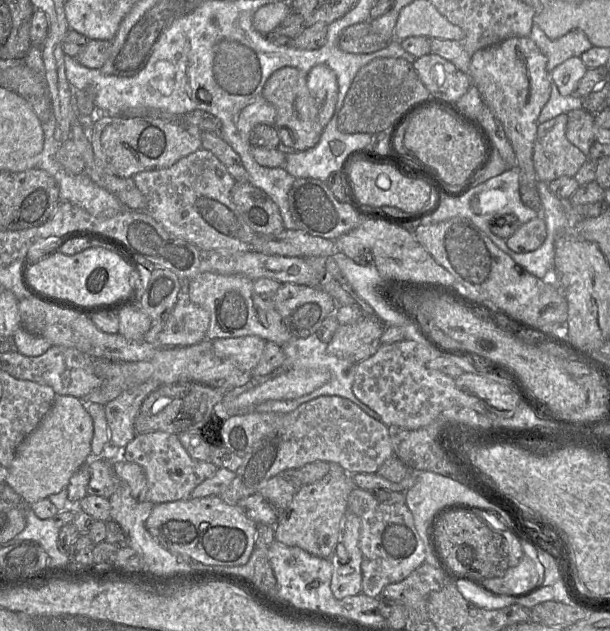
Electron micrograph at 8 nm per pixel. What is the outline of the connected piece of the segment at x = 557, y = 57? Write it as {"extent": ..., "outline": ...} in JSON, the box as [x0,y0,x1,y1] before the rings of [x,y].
{"extent":[529,23,592,73],"outline":[[[535,23],[532,25],[529,37],[546,56],[546,69],[549,73],[571,57],[580,57],[592,47],[592,44],[581,30],[572,30],[565,35],[550,39]]]}

